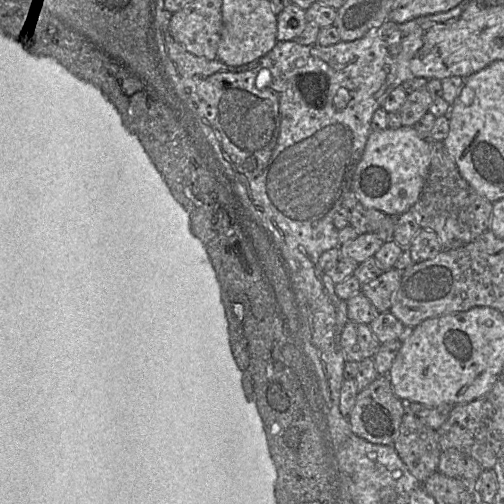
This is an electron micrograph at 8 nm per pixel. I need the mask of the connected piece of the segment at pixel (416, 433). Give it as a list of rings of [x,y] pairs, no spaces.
[[[404,415],[397,438],[392,445],[420,484],[438,471],[443,451],[439,445],[437,432],[415,415]]]

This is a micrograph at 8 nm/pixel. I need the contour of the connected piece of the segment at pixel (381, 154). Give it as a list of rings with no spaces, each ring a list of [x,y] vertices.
[[[413,126],[372,130],[353,176],[353,192],[362,205],[398,217],[419,199],[430,165],[429,140],[421,138]]]

